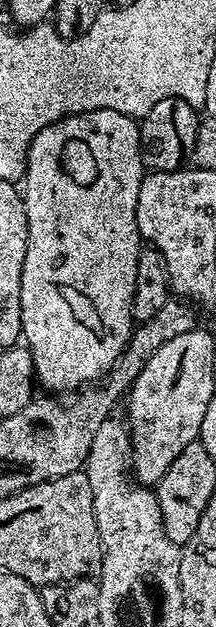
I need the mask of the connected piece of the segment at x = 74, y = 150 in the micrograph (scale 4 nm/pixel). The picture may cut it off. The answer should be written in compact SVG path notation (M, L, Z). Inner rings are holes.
M98 109L97 111L87 111L81 115L68 115L57 123L46 125L36 134L28 147L28 157L22 180L22 198L28 236L26 237L26 249L24 250L22 273L20 274L20 333L24 345L31 355L35 380L39 386L41 383L48 390L45 392L68 391L64 393L72 393L85 385L92 385L103 379L117 357L124 352L124 344L132 336L134 330L132 293L136 266L138 265L138 253L142 246L135 211L138 205L139 185L144 180L145 174L146 168L140 156L140 124L131 115L114 113L114 109Z

